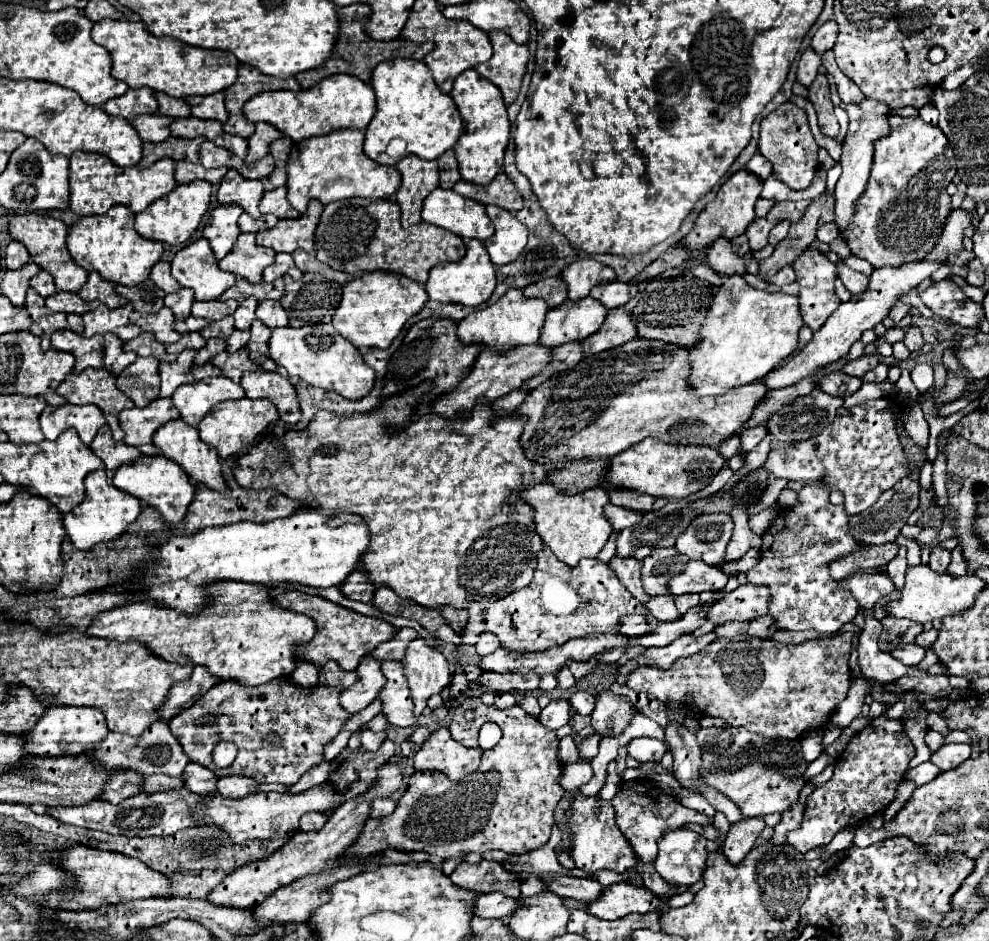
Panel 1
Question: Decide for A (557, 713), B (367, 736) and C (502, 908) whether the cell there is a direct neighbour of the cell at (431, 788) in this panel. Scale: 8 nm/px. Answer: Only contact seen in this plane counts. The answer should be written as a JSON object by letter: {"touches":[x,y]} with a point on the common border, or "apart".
{"A":{"touches":[544,726]},"B":"apart","C":"apart"}

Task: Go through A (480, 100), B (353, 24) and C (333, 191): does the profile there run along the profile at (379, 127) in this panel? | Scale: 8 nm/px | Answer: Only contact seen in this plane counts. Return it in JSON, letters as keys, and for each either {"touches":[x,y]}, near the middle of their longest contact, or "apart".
{"A":{"touches":[460,117]},"B":{"touches":[391,59]},"C":{"touches":[369,157]}}

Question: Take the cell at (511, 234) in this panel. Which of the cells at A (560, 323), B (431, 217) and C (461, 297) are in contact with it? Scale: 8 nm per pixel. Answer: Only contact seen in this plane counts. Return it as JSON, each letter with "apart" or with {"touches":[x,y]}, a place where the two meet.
{"A":"apart","B":{"touches":[491,225]},"C":{"touches":[489,255]}}

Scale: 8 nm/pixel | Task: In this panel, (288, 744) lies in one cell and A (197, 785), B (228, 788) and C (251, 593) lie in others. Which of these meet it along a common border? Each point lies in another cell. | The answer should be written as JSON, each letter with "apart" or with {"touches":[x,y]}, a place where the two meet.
{"A":{"touches":[204,767]},"B":{"touches":[240,775]},"C":{"touches":[252,686]}}

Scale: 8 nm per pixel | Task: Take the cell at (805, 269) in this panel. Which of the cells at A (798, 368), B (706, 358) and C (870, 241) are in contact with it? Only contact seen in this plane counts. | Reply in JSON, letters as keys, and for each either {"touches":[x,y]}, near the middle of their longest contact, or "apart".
{"A":{"touches":[828,317]},"B":{"touches":[799,311]},"C":"apart"}

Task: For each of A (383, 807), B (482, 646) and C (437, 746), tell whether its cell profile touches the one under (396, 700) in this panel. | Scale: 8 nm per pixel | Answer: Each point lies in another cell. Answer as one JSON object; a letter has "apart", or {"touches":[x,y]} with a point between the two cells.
{"A":"apart","B":"apart","C":"apart"}

